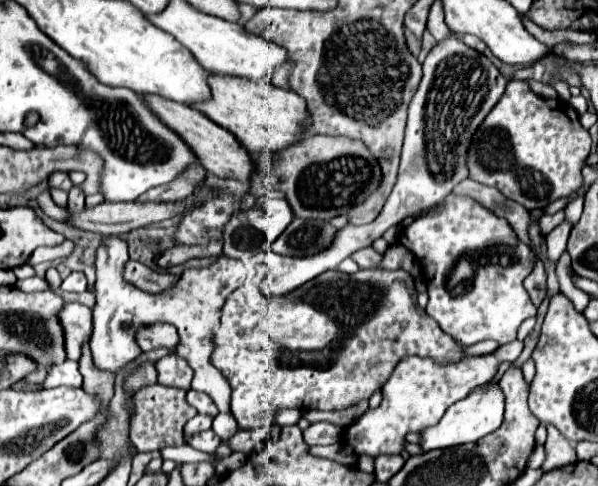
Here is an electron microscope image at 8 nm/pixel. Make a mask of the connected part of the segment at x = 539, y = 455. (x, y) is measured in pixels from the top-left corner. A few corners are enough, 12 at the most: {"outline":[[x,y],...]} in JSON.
{"outline":[[536,445],[528,467],[538,469],[546,459],[544,445]]}

